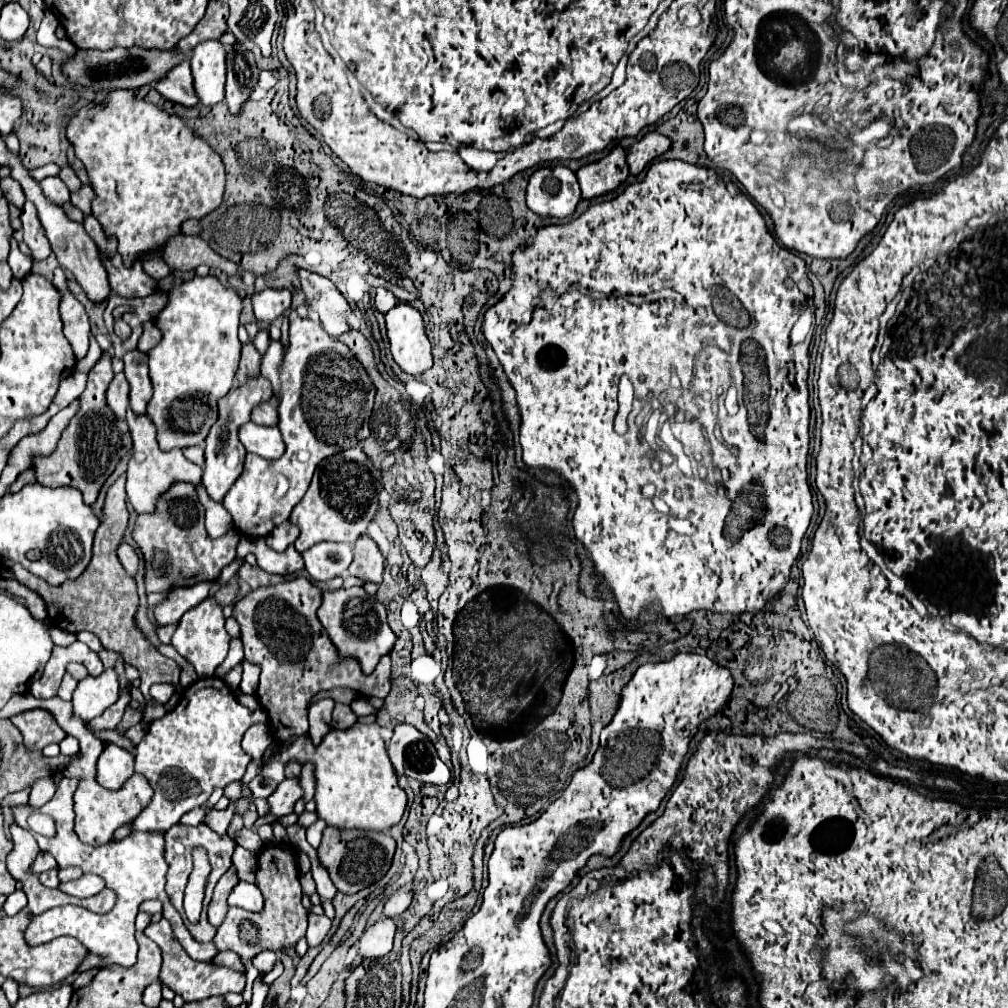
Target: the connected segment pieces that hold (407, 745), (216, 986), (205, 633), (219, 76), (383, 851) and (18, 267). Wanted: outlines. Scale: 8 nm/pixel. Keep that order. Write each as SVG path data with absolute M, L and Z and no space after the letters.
M396 725L394 737L388 743L388 755L398 777L406 775L430 785L444 785L450 781L450 771L440 761L430 739L412 725Z
M162 917L158 923L150 923L144 931L160 949L162 949L162 971L160 971L160 981L166 983L174 993L182 995L184 1001L202 1001L206 997L214 997L214 995L224 995L230 991L240 993L244 989L244 975L220 965L210 965L210 963L198 963L194 959L188 957L188 953L182 949L182 945L178 945L170 923Z
M208 597L200 605L196 605L194 609L182 615L180 625L172 637L172 647L196 669L198 677L212 677L216 667L228 655L228 641L230 641L230 635L224 629L222 607L216 603L214 597Z
M204 41L194 47L192 77L200 105L216 105L224 99L226 51L220 41Z
M326 827L322 845L318 847L318 857L320 857L322 865L328 869L336 889L346 895L352 895L352 893L366 889L368 885L380 881L388 873L392 855L394 855L394 847L396 847L394 839L384 833L360 831L360 829L342 831L342 829Z
M13 237L10 239L10 246L11 250L10 257L8 257L8 265L10 265L12 273L14 273L14 279L22 279L22 277L26 277L26 275L30 273L32 259L20 253L18 242Z

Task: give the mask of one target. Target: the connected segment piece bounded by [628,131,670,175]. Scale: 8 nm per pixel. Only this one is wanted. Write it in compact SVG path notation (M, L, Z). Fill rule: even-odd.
M652 131L646 133L638 143L634 143L628 149L628 165L630 165L630 173L638 175L652 159L656 159L658 155L662 155L664 151L668 151L670 147L670 139Z

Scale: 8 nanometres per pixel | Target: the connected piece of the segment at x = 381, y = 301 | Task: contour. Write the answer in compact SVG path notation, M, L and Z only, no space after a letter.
M378 287L376 295L374 295L374 305L380 313L386 313L396 305L396 297L390 291L386 291L384 287Z

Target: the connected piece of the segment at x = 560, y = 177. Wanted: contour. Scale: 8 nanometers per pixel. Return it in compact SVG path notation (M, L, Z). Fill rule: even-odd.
M540 167L526 189L526 205L540 217L568 217L580 201L580 185L568 167Z

